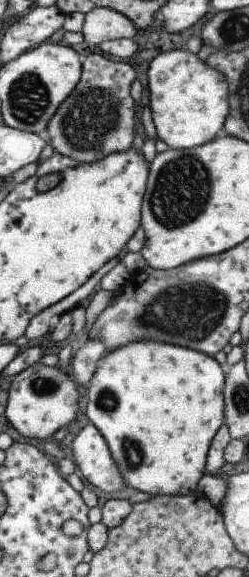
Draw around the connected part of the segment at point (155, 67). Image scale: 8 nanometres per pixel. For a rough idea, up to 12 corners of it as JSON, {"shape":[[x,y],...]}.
{"shape":[[189,51],[147,69],[157,139],[222,134],[227,81]]}

